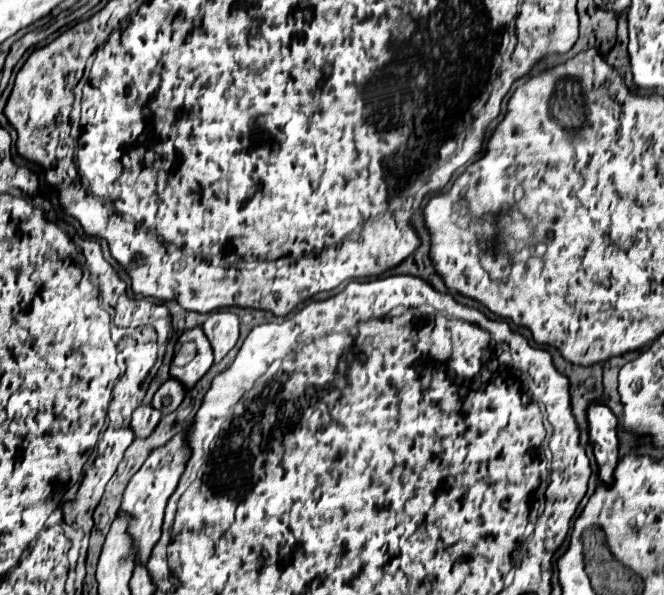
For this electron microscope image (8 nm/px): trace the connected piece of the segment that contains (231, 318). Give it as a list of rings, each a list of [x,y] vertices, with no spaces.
[[[214,312],[206,318],[202,330],[212,344],[214,360],[220,362],[238,342],[238,316],[232,312]]]

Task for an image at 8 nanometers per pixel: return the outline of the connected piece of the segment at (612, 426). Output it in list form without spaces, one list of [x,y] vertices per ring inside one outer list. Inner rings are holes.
[[[598,400],[590,402],[586,410],[586,418],[590,430],[590,444],[594,448],[594,456],[600,468],[600,480],[608,484],[614,466],[618,462],[618,436],[616,436],[618,420],[610,412],[610,408],[606,408]]]

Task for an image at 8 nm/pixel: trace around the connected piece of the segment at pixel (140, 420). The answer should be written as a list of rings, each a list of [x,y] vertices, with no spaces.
[[[152,406],[136,408],[134,414],[132,414],[132,430],[134,430],[134,436],[138,436],[138,438],[150,436],[150,432],[158,424],[160,416],[162,416],[160,410],[154,410]]]

